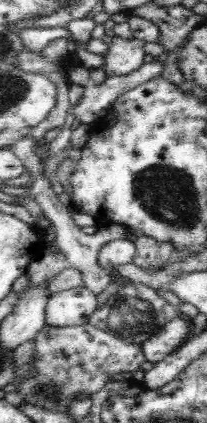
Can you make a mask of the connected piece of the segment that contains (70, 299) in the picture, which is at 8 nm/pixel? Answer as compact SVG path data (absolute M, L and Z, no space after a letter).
M80 285L49 296L45 307L45 323L54 328L87 324L97 307L97 297Z

